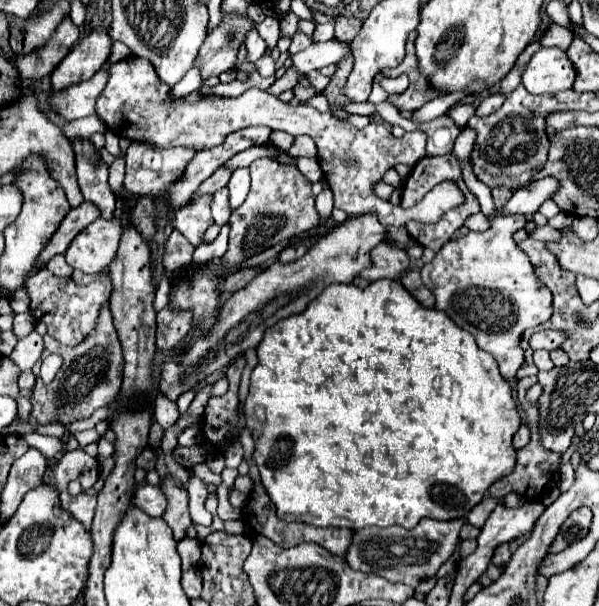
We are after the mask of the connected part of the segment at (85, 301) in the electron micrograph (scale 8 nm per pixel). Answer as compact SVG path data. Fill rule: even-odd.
M47 267L25 281L31 295L31 313L47 325L47 333L63 345L81 343L97 325L97 315L105 303L109 303L113 285L107 273L97 275L97 279L85 287L77 287L71 277L57 277Z

